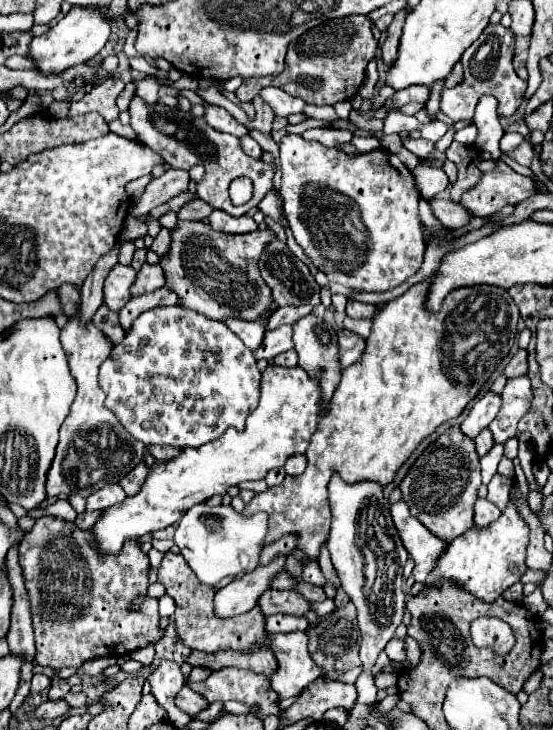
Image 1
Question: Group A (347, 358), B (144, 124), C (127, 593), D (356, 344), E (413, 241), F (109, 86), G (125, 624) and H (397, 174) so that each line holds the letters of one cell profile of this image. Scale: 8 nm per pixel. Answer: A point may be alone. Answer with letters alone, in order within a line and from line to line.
A D
B
C G
E H
F

